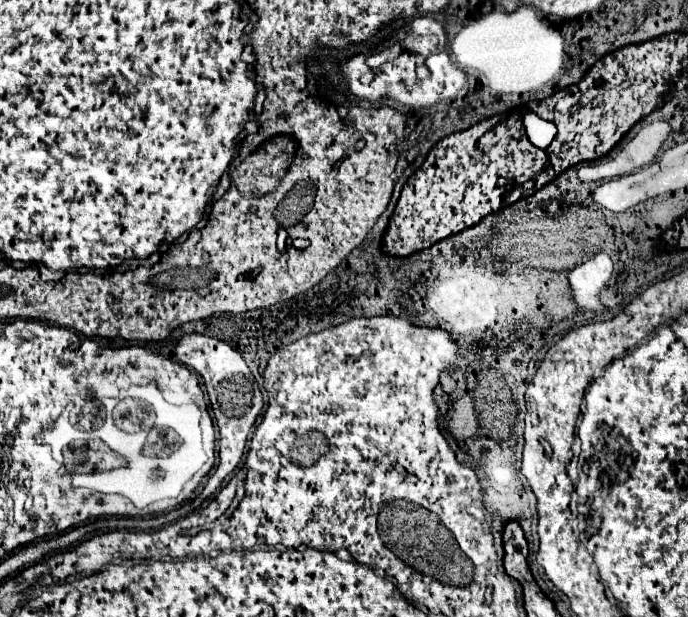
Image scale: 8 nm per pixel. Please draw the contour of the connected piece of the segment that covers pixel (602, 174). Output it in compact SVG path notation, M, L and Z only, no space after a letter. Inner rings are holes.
M666 121L644 125L638 131L638 135L634 135L630 143L620 147L620 151L614 157L584 163L578 169L578 179L580 181L602 181L602 179L612 179L612 177L634 173L636 169L654 161L668 133L670 133L670 125Z

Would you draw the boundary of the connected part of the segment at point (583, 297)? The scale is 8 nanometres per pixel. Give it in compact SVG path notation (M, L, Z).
M598 253L570 271L568 279L572 285L572 295L580 307L592 311L604 311L606 307L600 303L598 293L608 283L612 275L612 259L604 253Z

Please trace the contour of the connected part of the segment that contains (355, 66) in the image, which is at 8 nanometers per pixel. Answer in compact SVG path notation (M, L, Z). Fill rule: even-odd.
M416 17L412 21L412 31L416 35L426 35L426 33L434 33L440 41L438 41L438 53L424 59L419 55L414 55L405 51L401 54L396 61L389 61L380 70L376 70L376 77L371 83L366 83L364 77L368 73L368 67L366 67L366 57L364 55L358 55L350 61L344 61L340 67L342 75L346 77L348 81L348 89L362 101L376 102L376 101L392 101L396 103L398 107L404 107L404 109L413 109L413 111L420 112L430 105L434 105L436 101L442 101L442 99L452 99L464 85L466 85L466 73L462 73L456 65L450 63L448 59L448 53L446 53L446 31L444 27L434 21L432 17ZM426 63L428 71L430 71L430 77L424 77L420 81L420 77L417 78L416 68L417 64Z

